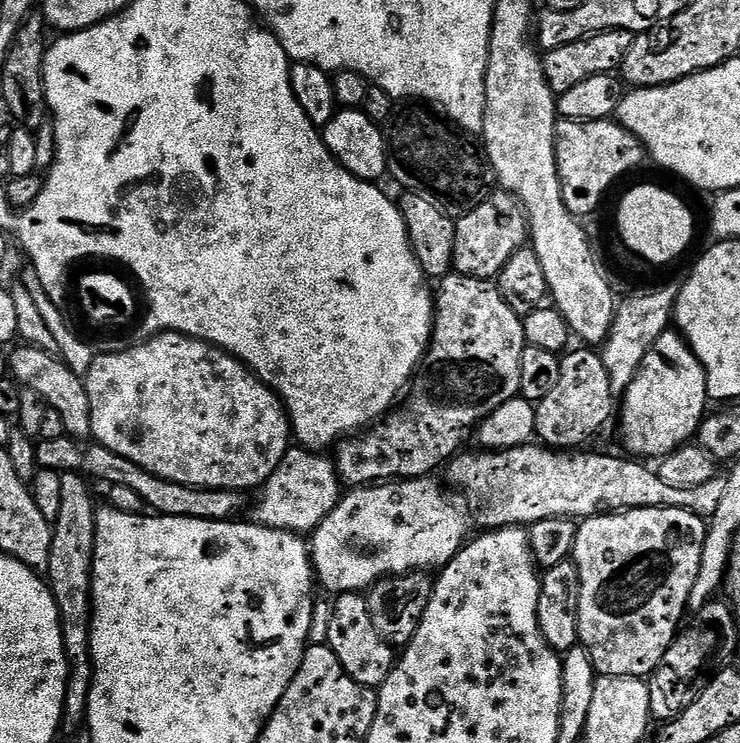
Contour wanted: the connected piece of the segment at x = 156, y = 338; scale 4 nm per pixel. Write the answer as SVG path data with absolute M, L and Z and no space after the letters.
M161 332L148 338L145 344L136 342L131 348L126 348L122 352L105 351L103 355L97 355L93 359L88 375L83 377L87 397L90 400L91 437L107 449L112 449L116 454L128 458L130 462L138 462L138 466L170 482L178 482L195 488L225 488L231 492L238 492L249 490L248 488L259 489L265 485L288 452L294 433L283 400L267 384L262 383L260 377L252 369L246 367L237 356L231 356L229 352L217 348L215 344L209 344L207 340L199 340L193 336L184 336L180 332Z

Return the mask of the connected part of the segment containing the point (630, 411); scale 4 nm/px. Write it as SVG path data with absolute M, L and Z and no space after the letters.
M679 331L663 332L658 338L658 342L654 342L654 346L650 350L650 354L646 354L634 382L630 382L630 386L625 390L622 403L624 403L624 409L621 412L619 409L618 420L620 416L620 428L624 431L624 444L632 451L629 453L633 457L656 456L655 458L663 458L669 456L674 449L683 448L699 433L700 423L704 421L704 417L709 411L708 407L710 407L708 376Z

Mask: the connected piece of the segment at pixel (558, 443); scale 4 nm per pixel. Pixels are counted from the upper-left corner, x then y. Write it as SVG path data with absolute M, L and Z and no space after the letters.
M580 346L577 352L571 352L560 361L562 374L554 391L535 405L536 436L553 450L583 449L587 445L584 443L594 439L614 416L610 374L606 374L603 355L588 346Z

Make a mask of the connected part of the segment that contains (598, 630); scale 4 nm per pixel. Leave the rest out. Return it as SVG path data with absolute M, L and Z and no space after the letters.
M629 508L611 514L597 514L579 521L576 530L576 545L572 547L571 559L578 566L578 574L582 578L582 594L578 602L578 630L580 644L588 651L592 665L601 676L639 676L651 677L652 671L662 662L668 647L675 642L681 631L680 623L684 620L684 612L689 611L690 590L694 590L694 582L698 579L698 566L702 566L702 546L706 524L701 517L681 508Z

